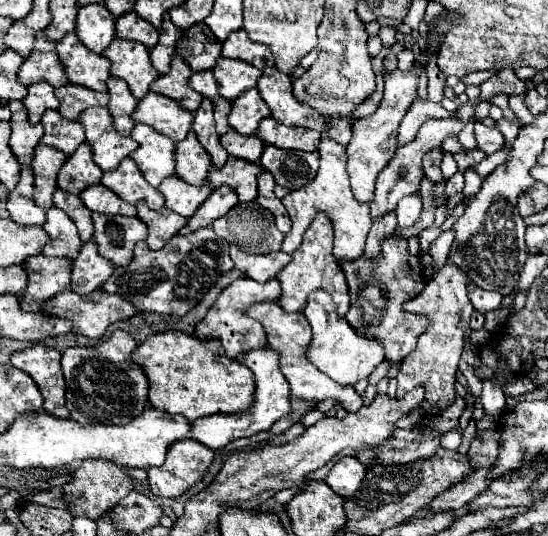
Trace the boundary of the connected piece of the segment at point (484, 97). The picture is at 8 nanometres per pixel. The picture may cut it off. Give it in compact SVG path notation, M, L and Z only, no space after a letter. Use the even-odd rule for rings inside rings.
M505 66L501 68L495 76L491 76L487 82L481 84L481 96L479 96L479 102L491 102L493 96L497 94L525 94L525 84L523 80L517 78L515 70L511 66Z

